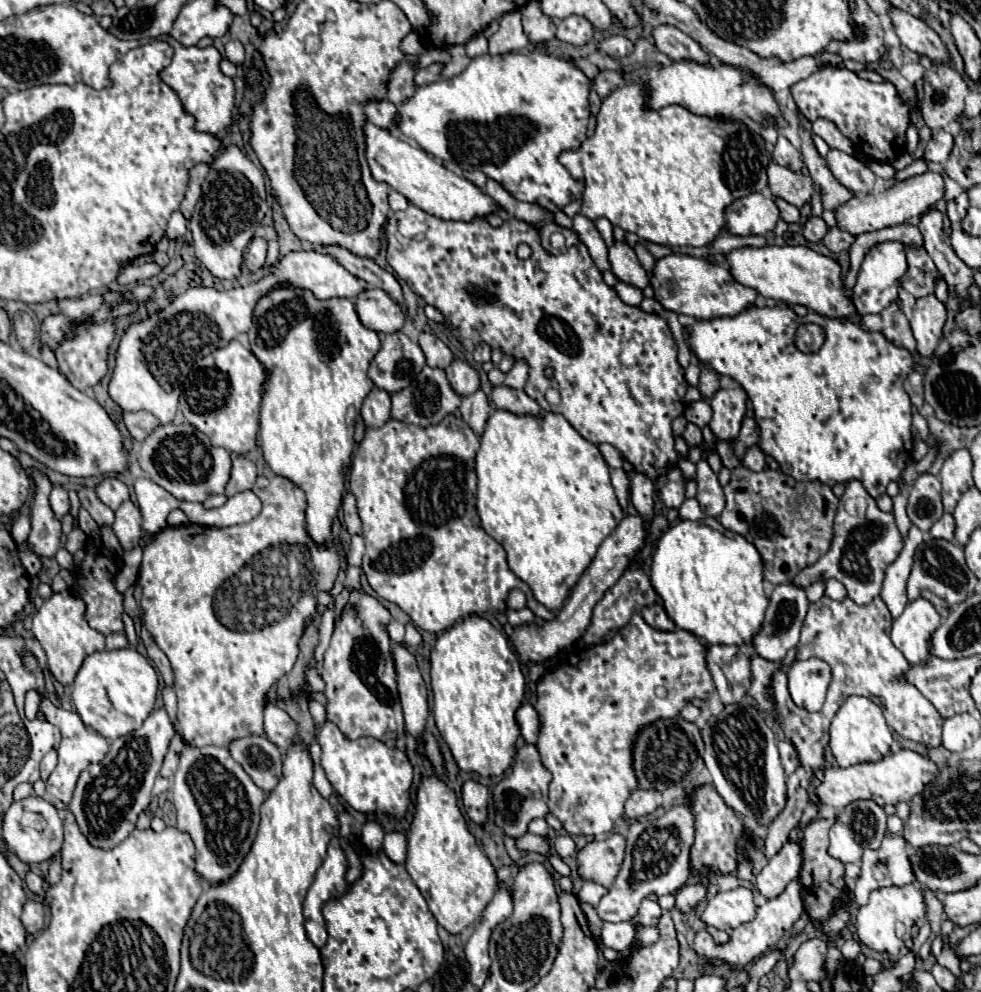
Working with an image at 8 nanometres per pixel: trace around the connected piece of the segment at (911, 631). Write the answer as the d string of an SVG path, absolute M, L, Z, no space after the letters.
M917 598L905 606L905 612L893 622L891 642L909 664L925 664L931 654L931 634L941 618L931 602Z

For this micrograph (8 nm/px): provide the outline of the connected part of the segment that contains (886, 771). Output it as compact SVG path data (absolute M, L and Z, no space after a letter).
M899 750L883 756L883 760L879 762L863 762L849 768L839 768L839 766L827 768L825 780L815 792L821 802L831 804L837 810L845 808L851 800L861 800L861 798L863 800L871 798L879 806L885 804L895 806L899 802L911 802L913 796L929 788L937 780L937 776L939 776L939 766L931 762L927 756L921 756L913 750Z

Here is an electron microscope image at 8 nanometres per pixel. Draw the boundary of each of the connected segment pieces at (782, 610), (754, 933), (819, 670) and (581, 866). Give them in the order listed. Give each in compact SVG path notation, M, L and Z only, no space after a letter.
M779 584L779 586L775 586L775 590L773 590L773 594L771 594L769 608L767 608L767 614L765 614L763 628L761 628L761 632L753 638L751 650L753 650L755 654L759 654L761 658L771 660L771 662L783 660L785 654L787 654L787 652L797 644L797 640L799 640L799 630L801 630L801 624L803 624L803 620L805 620L807 608L809 608L809 600L807 600L803 588L799 588L799 586L795 586L795 584Z
M799 878L791 880L791 884L787 884L787 888L773 900L767 900L761 908L757 908L757 916L755 920L741 924L739 928L733 930L731 940L723 946L717 946L713 942L712 936L709 936L707 930L699 930L695 932L695 940L693 940L693 950L698 956L707 956L707 958L719 958L727 964L731 964L733 968L743 968L745 964L753 962L755 958L759 958L763 952L767 952L773 944L779 942L779 938L785 936L787 930L791 930L793 922L801 916L803 912L803 896L801 896L801 882Z
M809 658L795 662L789 670L789 694L797 706L817 712L823 706L829 680L831 670L823 660Z
M611 834L605 840L587 842L577 852L577 874L587 882L597 882L609 888L621 868L625 854L625 838Z

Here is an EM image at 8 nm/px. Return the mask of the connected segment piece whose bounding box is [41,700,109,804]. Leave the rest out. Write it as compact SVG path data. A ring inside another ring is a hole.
M43 700L41 702L41 712L45 714L45 718L51 724L55 724L61 730L61 736L63 736L61 746L57 750L57 766L49 774L49 778L45 782L45 788L47 788L49 796L53 796L53 798L57 798L57 800L67 804L71 800L71 796L73 796L73 790L75 790L75 784L77 784L77 778L79 778L81 770L87 768L93 762L101 762L105 758L105 754L109 752L109 744L107 744L107 740L101 734L97 734L95 730L89 730L81 722L79 714L73 712L73 710L63 710L63 708L53 706L49 700Z

